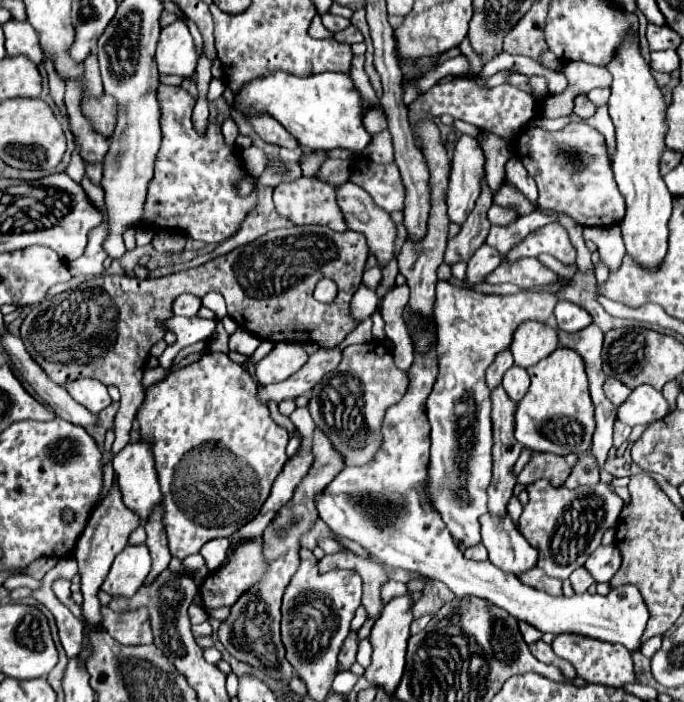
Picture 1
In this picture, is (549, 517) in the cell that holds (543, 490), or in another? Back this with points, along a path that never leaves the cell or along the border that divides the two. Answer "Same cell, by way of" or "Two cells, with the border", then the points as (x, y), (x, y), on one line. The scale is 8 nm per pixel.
Same cell, by way of (549, 504)

